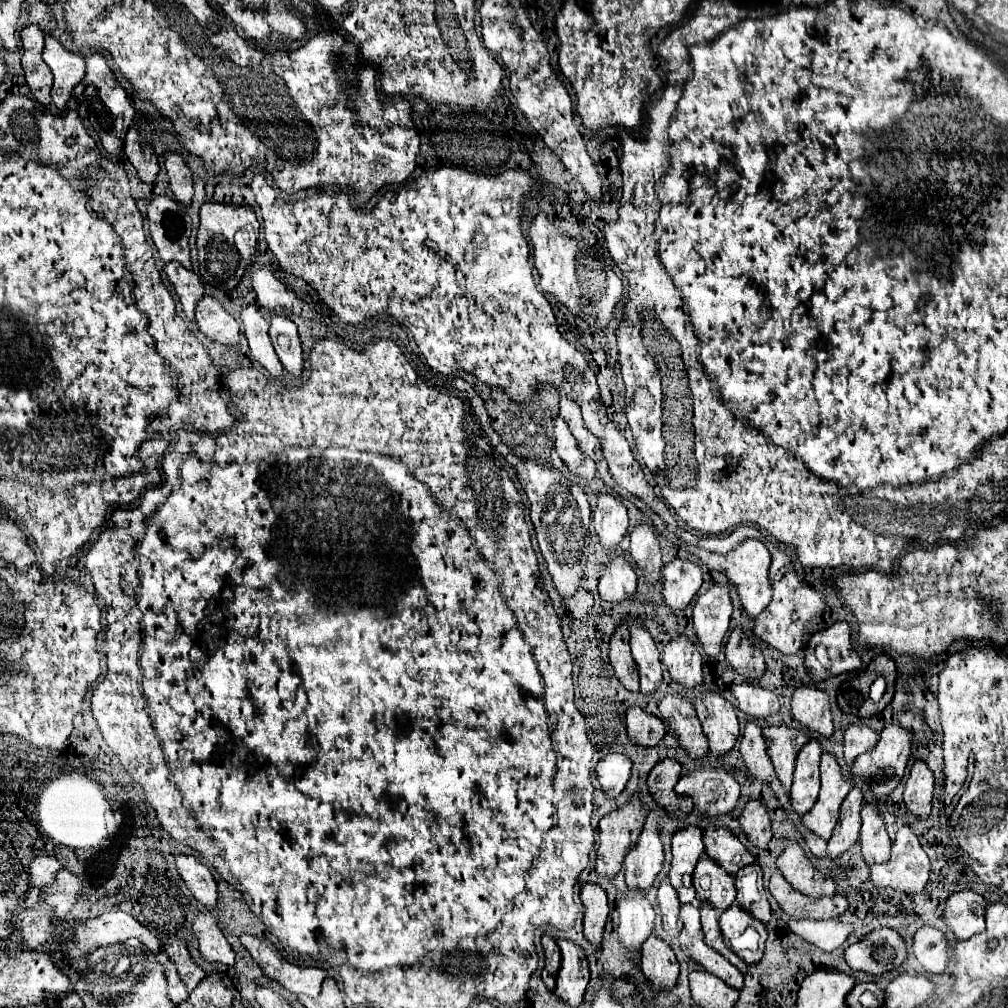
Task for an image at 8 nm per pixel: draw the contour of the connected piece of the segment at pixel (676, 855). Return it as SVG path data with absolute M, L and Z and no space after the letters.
M686 828L684 832L676 832L672 836L672 864L670 864L670 884L678 892L680 904L688 904L694 900L694 886L692 886L692 872L698 858L704 852L702 832L700 828Z

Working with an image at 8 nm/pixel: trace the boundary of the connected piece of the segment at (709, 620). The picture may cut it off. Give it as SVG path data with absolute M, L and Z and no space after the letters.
M714 584L706 594L696 598L692 608L692 624L704 654L712 660L722 650L722 640L730 626L732 602L726 584Z

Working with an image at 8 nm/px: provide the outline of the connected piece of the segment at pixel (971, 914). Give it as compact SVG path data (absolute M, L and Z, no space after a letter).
M962 890L954 892L946 900L942 920L954 932L956 940L968 940L970 936L984 930L984 910L986 900L980 894L972 890Z

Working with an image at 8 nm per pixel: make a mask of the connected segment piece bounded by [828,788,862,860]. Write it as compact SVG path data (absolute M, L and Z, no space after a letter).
M852 788L840 808L840 820L828 840L828 858L836 860L850 846L858 842L860 834L860 810L862 810L862 792L860 788Z

